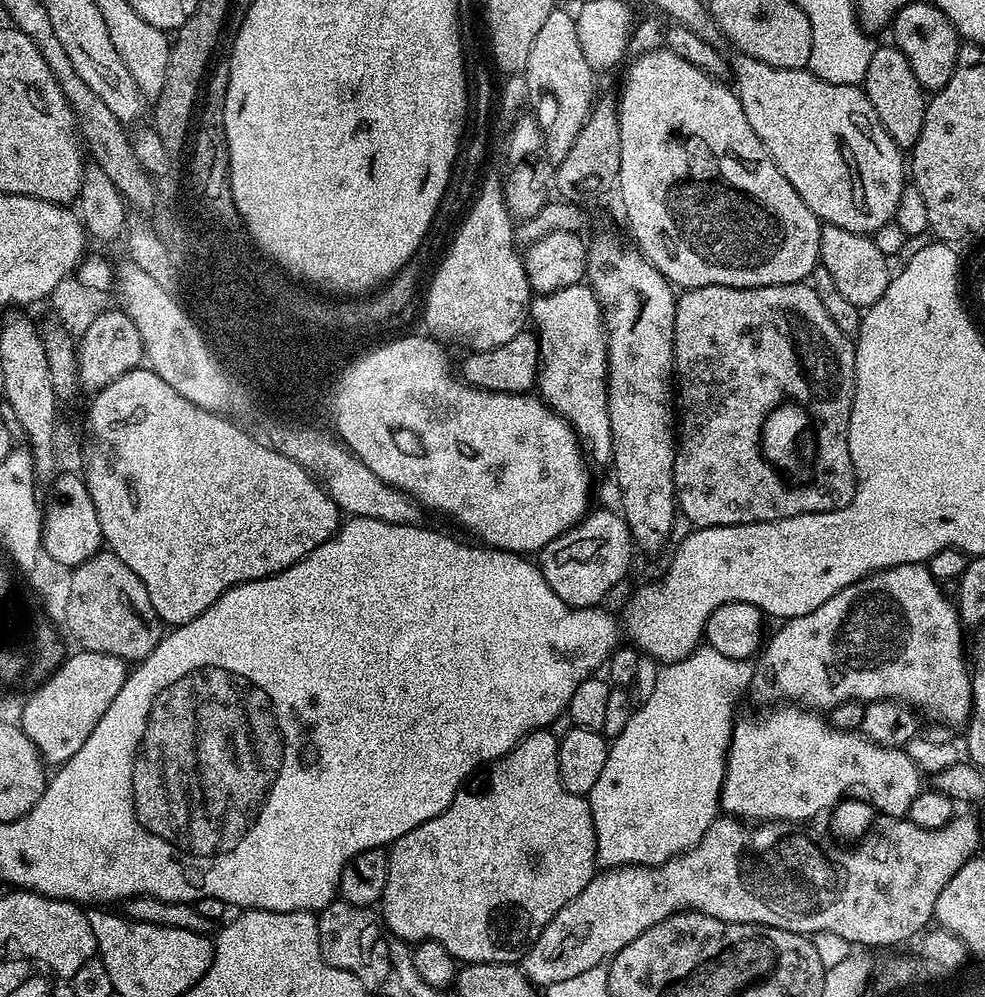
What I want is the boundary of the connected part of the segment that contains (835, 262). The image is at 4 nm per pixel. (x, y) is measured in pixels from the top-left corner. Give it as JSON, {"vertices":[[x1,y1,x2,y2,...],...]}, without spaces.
{"vertices":[[824,224,820,229,820,259,819,263,834,278,834,286,854,306,866,310,888,289,890,271,888,272,889,257,874,246,871,235,863,232,842,230,842,226]]}

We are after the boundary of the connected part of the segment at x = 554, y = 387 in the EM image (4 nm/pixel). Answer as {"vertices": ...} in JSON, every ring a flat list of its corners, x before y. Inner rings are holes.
{"vertices":[[581,282,557,292,537,295,530,304,530,324,531,320,536,327,534,335,540,341,539,399,572,427,581,449,593,465,607,465,612,458,608,413,608,341,604,335,604,316,600,313,600,303,596,301,596,296,587,283]]}

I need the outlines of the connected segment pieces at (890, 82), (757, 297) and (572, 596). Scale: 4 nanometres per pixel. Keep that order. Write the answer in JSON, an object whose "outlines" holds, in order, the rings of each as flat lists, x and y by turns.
{"outlines":[[[877,46,874,50,870,66,866,66,862,87,870,106,874,106,874,114,878,114,882,126,886,126,886,134,894,138,900,149,911,150,918,142,918,134,922,134,926,89,920,85,918,78,914,78,914,70,910,70,906,54,899,52,895,46,887,47]],[[811,283,771,284,757,288,702,286,681,291,676,301,672,358,678,381,678,443,672,477,678,512,683,519,685,516,696,528,757,524,811,512,837,512,852,501,857,483,848,449,848,423,856,393,856,346,849,336,834,326]],[[589,511,580,523,566,530,538,553,538,567,550,590,571,608,594,608,632,564,632,531,623,515,616,512]]]}

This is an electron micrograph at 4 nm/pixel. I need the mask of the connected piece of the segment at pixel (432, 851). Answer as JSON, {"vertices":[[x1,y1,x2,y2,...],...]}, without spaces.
{"vertices":[[550,730,529,732,505,756,499,756,497,760,481,767,467,783,457,790,450,806,446,806,446,810,442,810,442,814,422,822,422,826,414,826,414,830,402,834,402,838,392,841,387,849,386,886,378,905,378,915,391,935,405,942,433,940,446,946,446,950,450,950,450,954,464,964,477,964,478,962,516,964,532,947,532,943,540,937,542,930,554,918,554,914,558,914,558,910,562,910,562,906,566,906,574,898,578,898,578,894,582,894,582,890,592,881,598,868,596,831,592,825,592,811,587,799,578,794,570,794,570,790,566,790,566,786,562,786,562,778,558,770,559,749,559,739]]}

